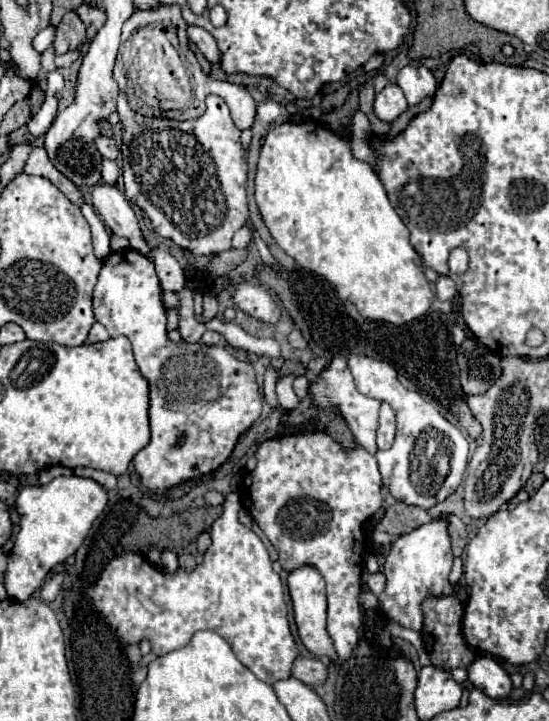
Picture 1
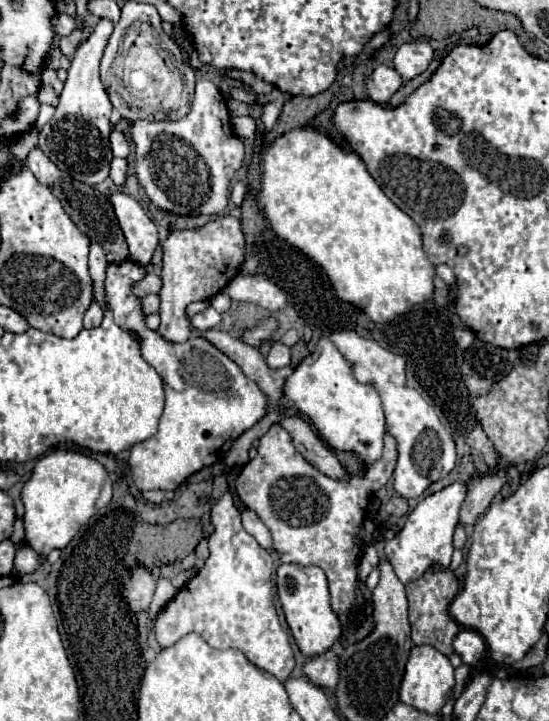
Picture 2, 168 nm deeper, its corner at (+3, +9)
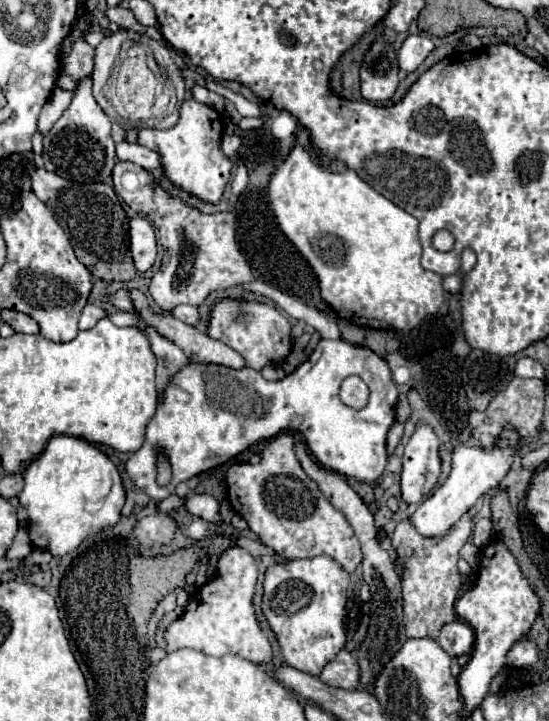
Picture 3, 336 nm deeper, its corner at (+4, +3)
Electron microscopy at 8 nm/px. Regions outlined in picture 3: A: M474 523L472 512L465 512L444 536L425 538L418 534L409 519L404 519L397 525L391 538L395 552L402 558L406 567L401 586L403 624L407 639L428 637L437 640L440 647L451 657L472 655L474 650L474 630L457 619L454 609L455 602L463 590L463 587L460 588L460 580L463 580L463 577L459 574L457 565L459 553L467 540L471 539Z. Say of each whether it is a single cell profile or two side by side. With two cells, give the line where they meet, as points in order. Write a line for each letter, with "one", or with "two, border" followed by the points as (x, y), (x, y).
A: two, border (456, 619), (449, 621), (439, 631), (437, 639)

